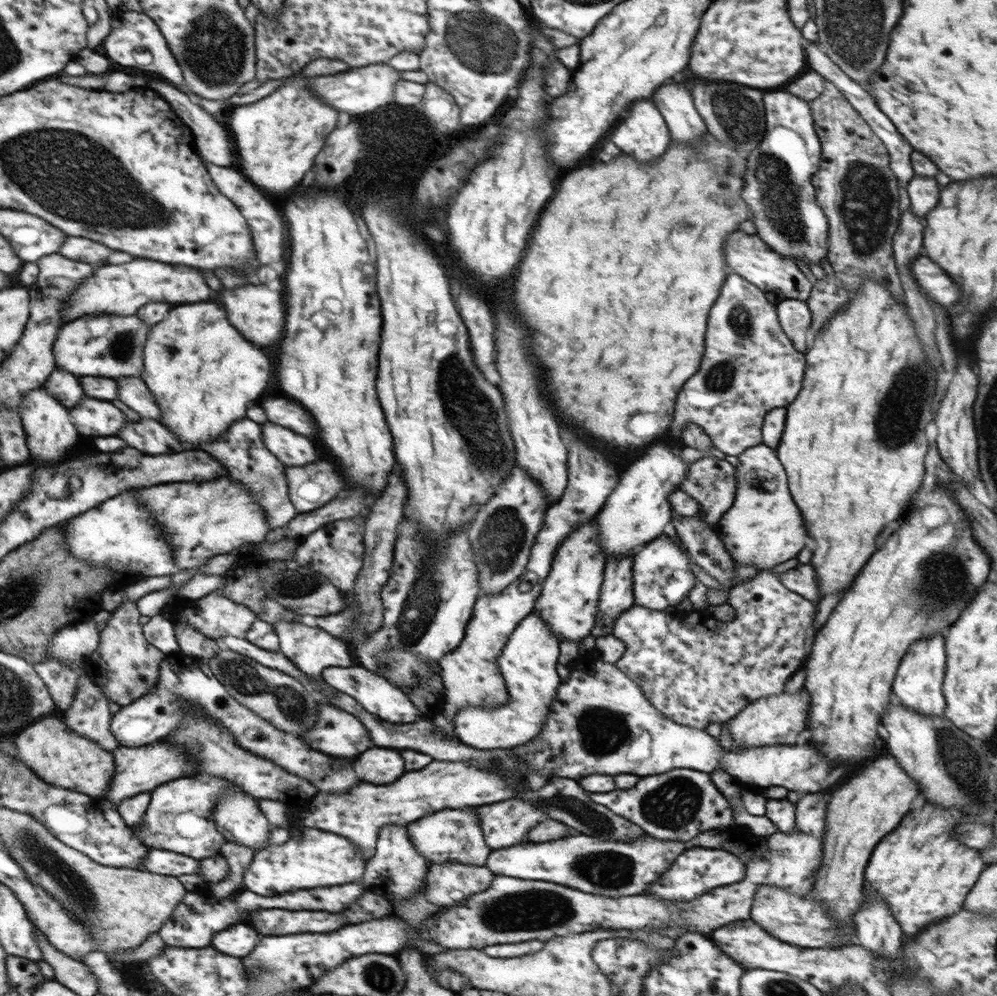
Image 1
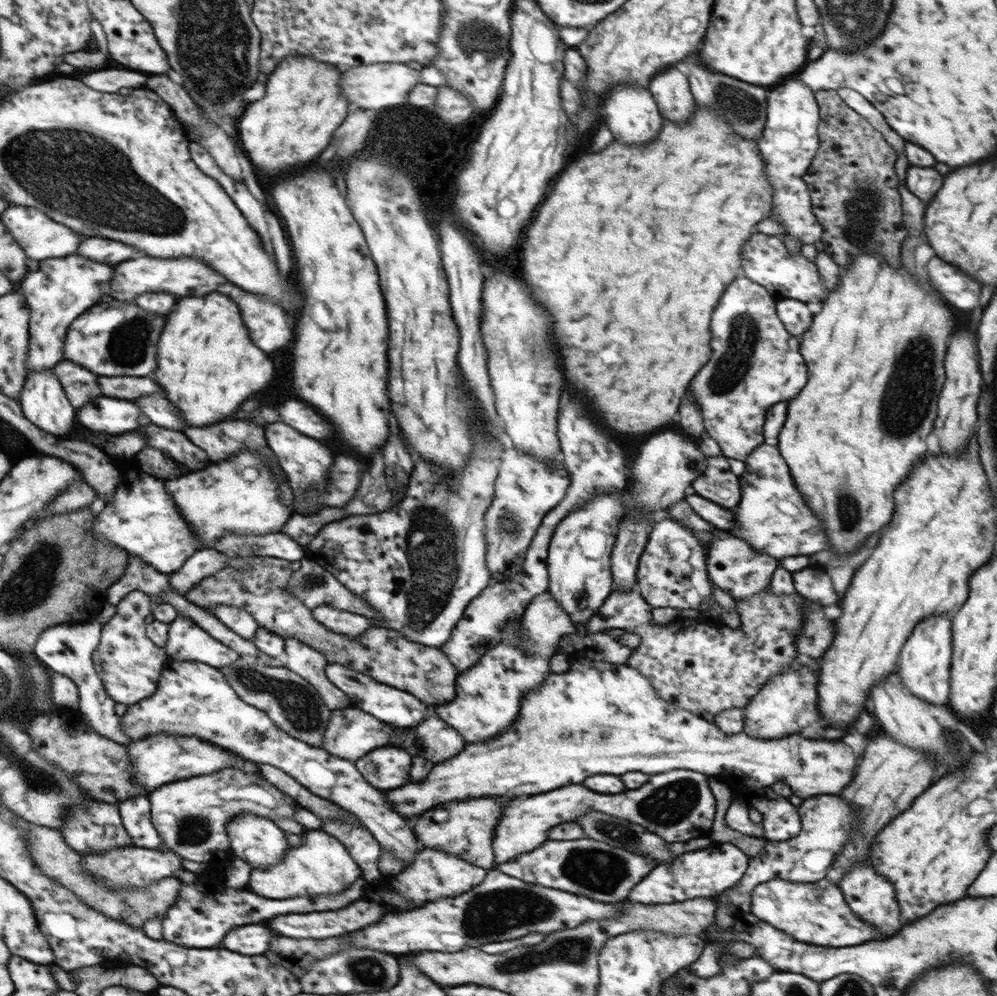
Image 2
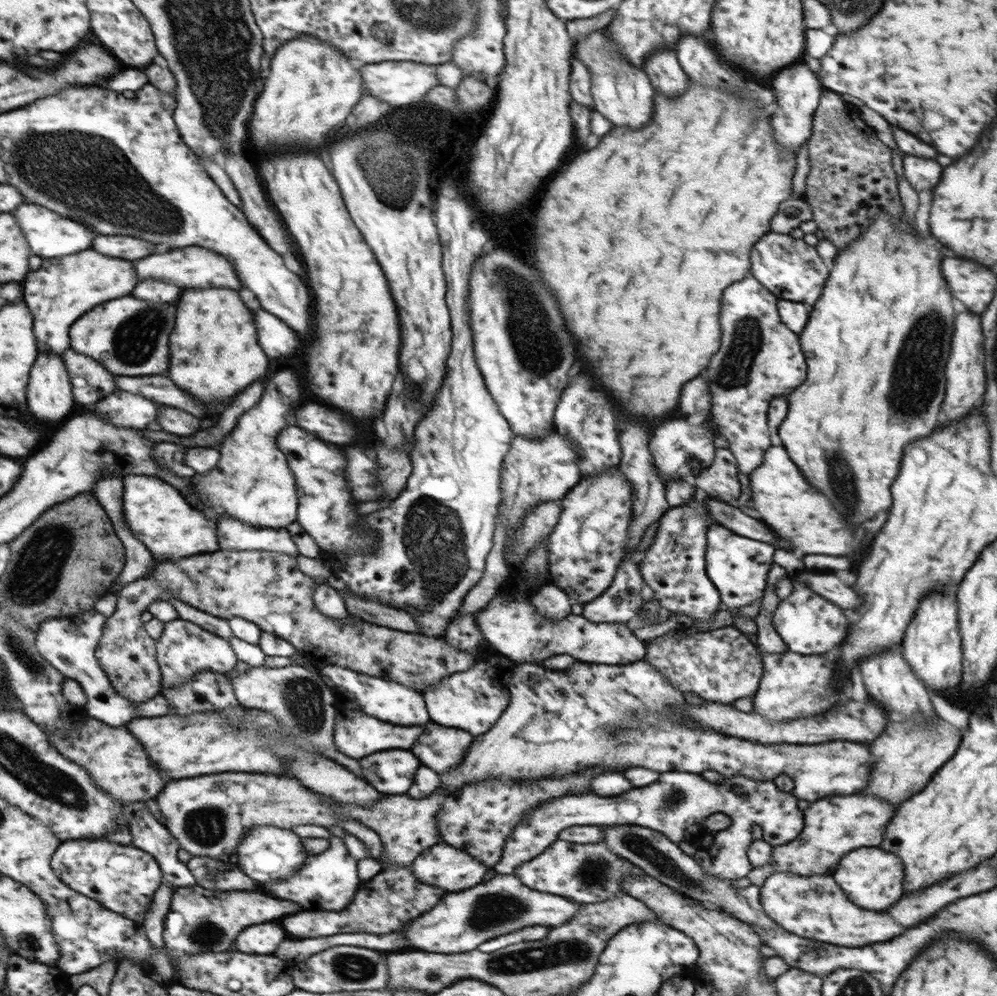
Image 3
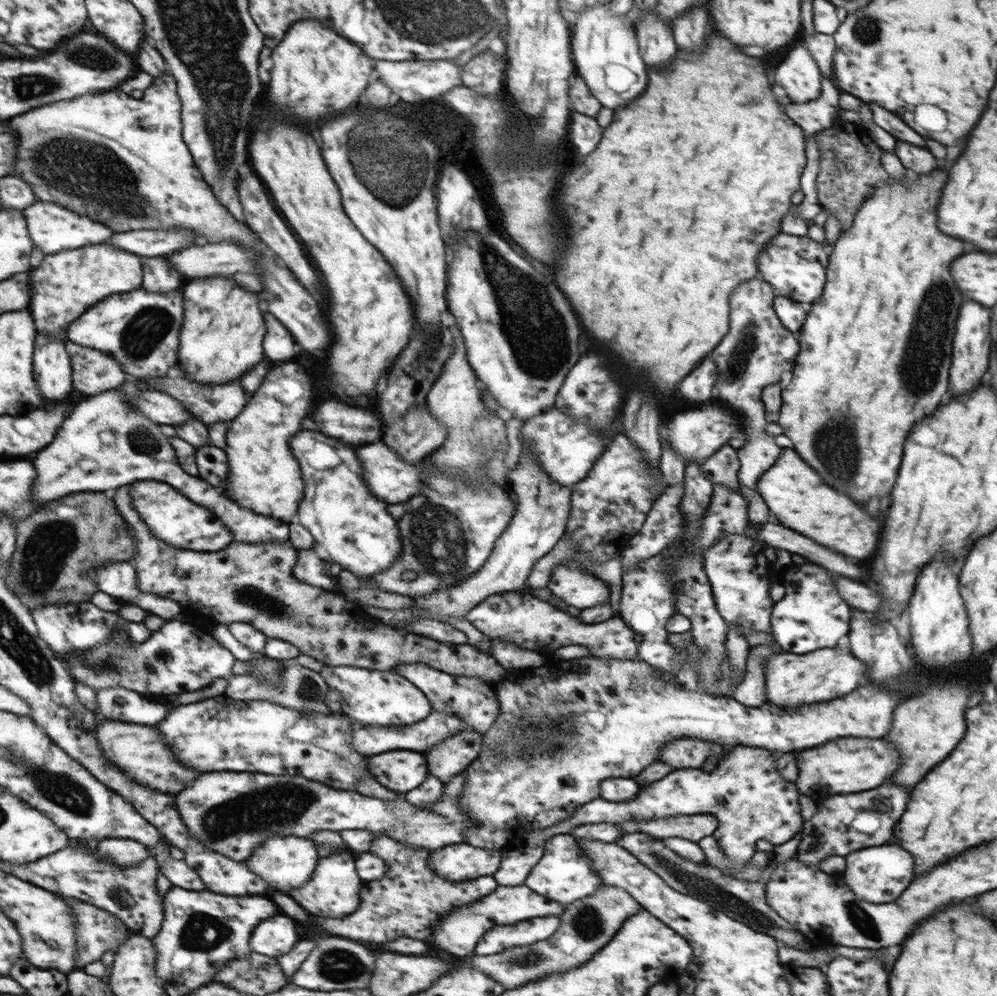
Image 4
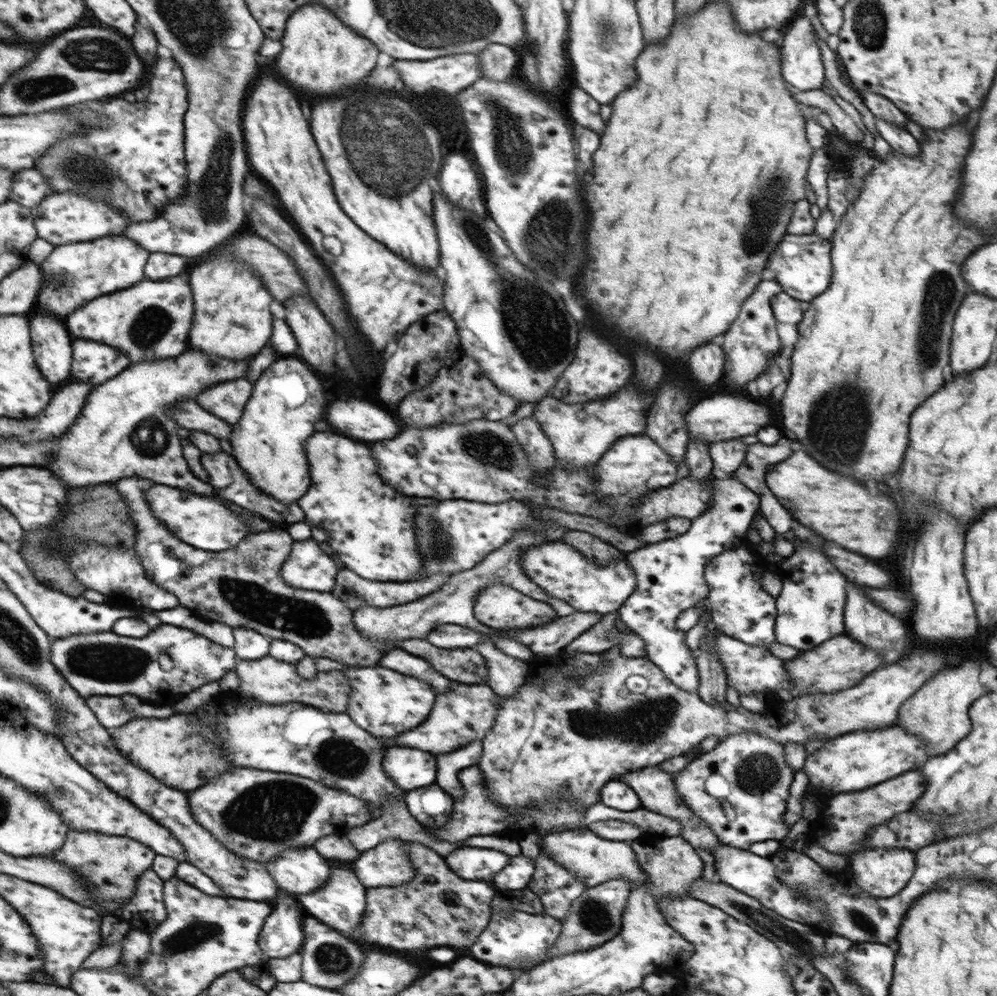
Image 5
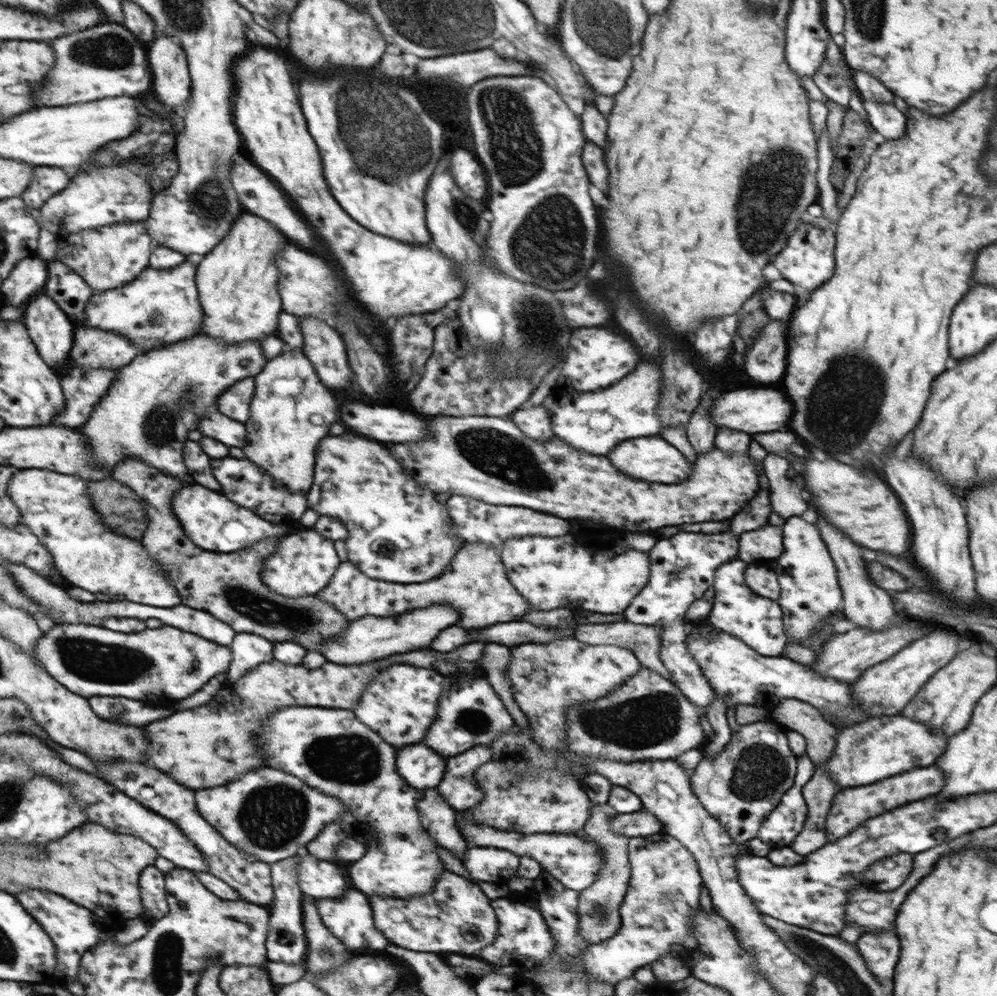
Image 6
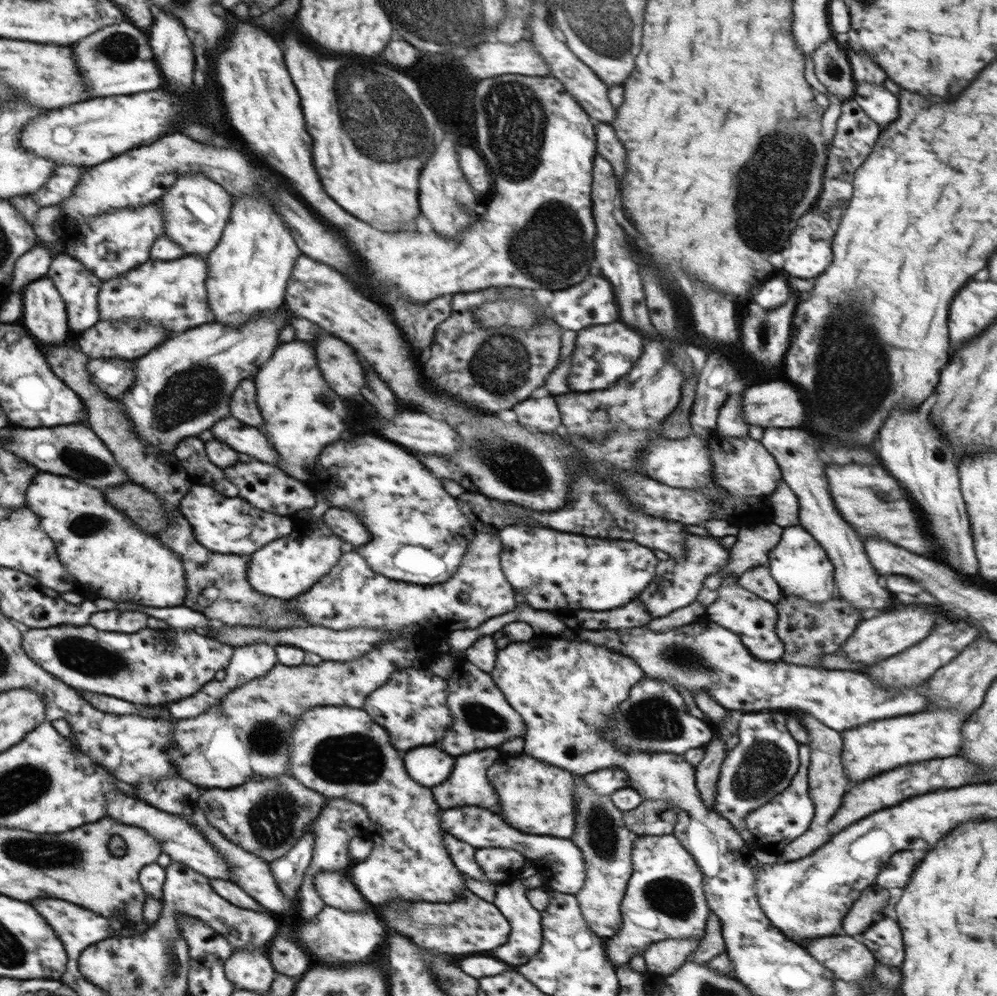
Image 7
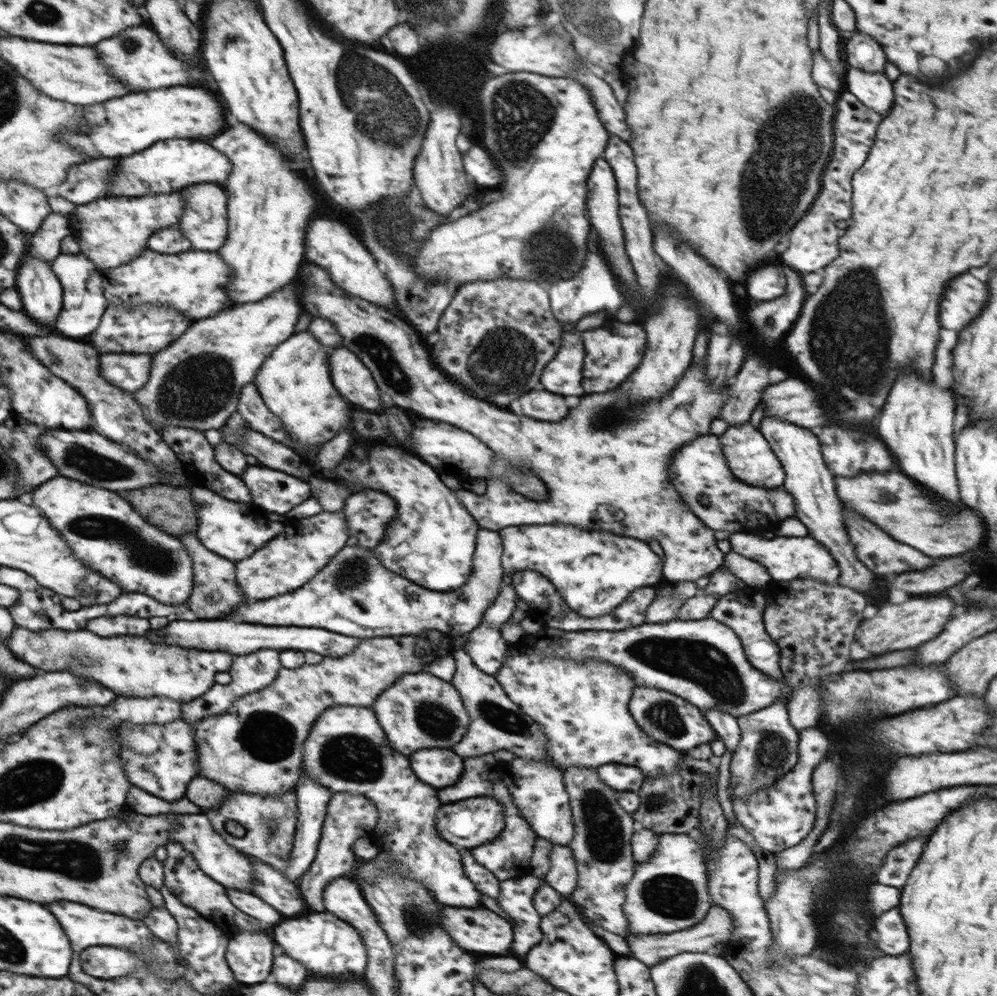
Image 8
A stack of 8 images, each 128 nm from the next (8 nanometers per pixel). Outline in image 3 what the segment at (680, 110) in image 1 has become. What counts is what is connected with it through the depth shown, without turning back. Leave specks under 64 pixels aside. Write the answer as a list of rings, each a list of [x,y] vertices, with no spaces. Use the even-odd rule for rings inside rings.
[[[670,47],[652,51],[644,61],[644,72],[648,75],[654,92],[660,91],[668,96],[684,92],[688,84],[686,74],[682,72],[678,62],[676,51]]]

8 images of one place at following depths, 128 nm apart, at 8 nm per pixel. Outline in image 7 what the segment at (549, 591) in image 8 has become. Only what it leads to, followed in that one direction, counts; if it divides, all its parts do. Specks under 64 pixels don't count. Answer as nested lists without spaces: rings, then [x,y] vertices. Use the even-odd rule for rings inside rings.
[[[640,597],[632,599],[623,607],[607,611],[568,612],[568,609],[552,609],[552,614],[560,616],[569,628],[586,628],[586,630],[621,630],[625,628],[643,627],[653,618]]]

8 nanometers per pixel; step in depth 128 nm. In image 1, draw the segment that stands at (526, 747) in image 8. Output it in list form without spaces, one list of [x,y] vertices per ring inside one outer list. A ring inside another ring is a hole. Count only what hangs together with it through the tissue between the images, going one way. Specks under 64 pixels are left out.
[[[318,703],[316,726],[299,735],[308,746],[332,757],[354,760],[370,748],[366,726],[334,705]]]

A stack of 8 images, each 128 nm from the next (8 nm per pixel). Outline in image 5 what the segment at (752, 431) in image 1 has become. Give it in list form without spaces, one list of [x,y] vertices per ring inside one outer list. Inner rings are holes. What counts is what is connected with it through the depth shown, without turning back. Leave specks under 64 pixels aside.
[[[774,279],[759,282],[758,288],[740,306],[736,320],[733,320],[730,328],[722,334],[724,342],[720,340],[720,344],[724,348],[726,360],[730,358],[728,360],[730,371],[726,371],[722,378],[728,376],[726,382],[732,384],[734,388],[742,388],[750,380],[754,380],[756,376],[763,374],[767,368],[767,362],[780,355],[783,346],[776,327],[776,318],[772,314],[771,300],[772,297],[781,292],[780,283]],[[779,440],[772,445],[761,442],[748,445],[743,465],[735,472],[738,480],[759,497],[759,511],[777,534],[790,531],[796,520],[769,490],[765,476],[768,465],[776,465],[793,453],[788,444],[791,441],[784,443]]]

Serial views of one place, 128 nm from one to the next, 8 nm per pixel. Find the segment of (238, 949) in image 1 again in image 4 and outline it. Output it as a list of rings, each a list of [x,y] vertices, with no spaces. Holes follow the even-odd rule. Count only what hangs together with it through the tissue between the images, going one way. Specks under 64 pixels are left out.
[[[272,916],[256,928],[256,936],[252,936],[252,948],[258,954],[278,958],[288,954],[298,942],[298,926],[288,916]]]

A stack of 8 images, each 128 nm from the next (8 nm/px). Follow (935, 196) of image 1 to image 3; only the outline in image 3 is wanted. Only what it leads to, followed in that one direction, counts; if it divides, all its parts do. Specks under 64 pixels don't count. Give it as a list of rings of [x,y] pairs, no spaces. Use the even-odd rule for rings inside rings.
[[[905,154],[903,156],[903,174],[916,192],[937,186],[943,167],[936,159],[919,158]]]

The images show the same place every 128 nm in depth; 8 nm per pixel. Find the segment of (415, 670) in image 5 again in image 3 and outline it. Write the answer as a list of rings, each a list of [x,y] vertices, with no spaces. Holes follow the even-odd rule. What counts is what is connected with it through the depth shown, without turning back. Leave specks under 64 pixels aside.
[[[487,652],[482,660],[464,672],[455,672],[442,679],[436,685],[426,685],[424,700],[430,712],[430,720],[440,722],[442,726],[458,728],[474,736],[488,732],[510,704],[510,683],[514,675],[515,664],[502,669],[496,666],[497,659],[504,658],[498,652]]]

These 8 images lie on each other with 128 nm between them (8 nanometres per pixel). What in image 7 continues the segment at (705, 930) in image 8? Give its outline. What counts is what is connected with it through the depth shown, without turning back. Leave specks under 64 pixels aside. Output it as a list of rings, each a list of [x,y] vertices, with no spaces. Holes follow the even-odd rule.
[[[666,939],[650,943],[642,955],[649,973],[667,978],[677,972],[686,958],[696,952],[698,946],[700,939]]]

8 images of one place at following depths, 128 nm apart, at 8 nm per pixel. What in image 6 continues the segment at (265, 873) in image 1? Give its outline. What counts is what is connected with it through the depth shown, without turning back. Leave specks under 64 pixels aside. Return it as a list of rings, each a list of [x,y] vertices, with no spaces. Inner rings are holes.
[[[350,884],[346,895],[340,899],[318,899],[317,910],[324,926],[330,930],[330,935],[336,936],[350,952],[362,954],[368,950],[382,950],[388,946],[384,933],[378,931],[372,918],[370,898]]]

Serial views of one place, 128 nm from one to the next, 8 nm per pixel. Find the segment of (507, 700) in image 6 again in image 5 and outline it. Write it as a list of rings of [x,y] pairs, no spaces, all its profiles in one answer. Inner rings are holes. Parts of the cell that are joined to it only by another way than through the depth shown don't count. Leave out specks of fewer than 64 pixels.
[[[490,640],[474,646],[484,658],[490,673],[485,683],[502,699],[510,700],[527,681],[529,664],[506,655]]]

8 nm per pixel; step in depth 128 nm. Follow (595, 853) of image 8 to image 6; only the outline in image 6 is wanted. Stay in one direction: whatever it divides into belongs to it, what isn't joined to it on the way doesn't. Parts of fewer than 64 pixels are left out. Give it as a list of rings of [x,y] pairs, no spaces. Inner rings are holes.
[[[593,803],[590,817],[584,823],[584,828],[580,833],[584,840],[595,843],[598,850],[603,853],[603,866],[594,879],[594,883],[578,893],[578,935],[582,935],[592,945],[612,938],[620,930],[621,914],[619,909],[630,882],[629,838],[615,834],[610,829],[610,822],[614,819],[614,815],[616,813],[607,803]]]

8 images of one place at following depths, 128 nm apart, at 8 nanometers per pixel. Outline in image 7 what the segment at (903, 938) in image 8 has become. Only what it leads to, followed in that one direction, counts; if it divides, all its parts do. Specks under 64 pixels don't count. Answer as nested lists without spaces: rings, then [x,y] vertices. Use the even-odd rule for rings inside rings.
[[[884,918],[853,937],[868,947],[878,964],[901,966],[904,960],[904,941],[900,925],[892,918]]]

